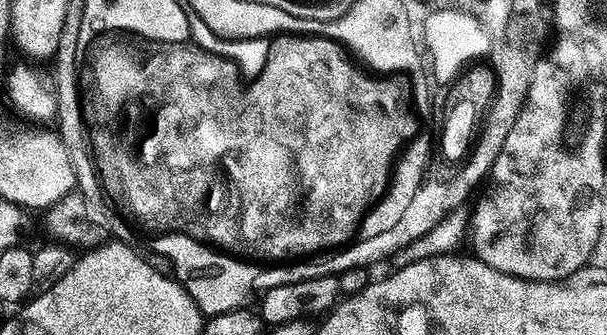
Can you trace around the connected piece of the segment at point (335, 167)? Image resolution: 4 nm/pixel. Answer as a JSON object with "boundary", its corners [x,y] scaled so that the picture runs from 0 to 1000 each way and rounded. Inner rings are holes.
{"boundary":[[[460,119],[460,131],[446,143],[446,179],[440,179],[440,215],[427,227],[427,251],[420,251],[420,263],[407,263],[407,275],[399,281],[390,269],[390,230],[387,215],[381,215],[381,191],[367,191],[367,179],[348,179],[348,167],[334,167],[333,158],[301,152],[282,158],[282,167],[264,182],[269,200],[255,200],[252,215],[245,197],[229,194],[204,143],[176,131],[163,140],[157,218],[148,212],[148,239],[143,242],[143,296],[133,304],[163,543],[170,552],[178,600],[217,672],[231,669],[244,681],[249,699],[301,693],[320,716],[333,716],[336,728],[386,767],[435,764],[440,782],[479,782],[488,770],[514,767],[577,728],[586,713],[618,600],[636,573],[657,457],[692,391],[677,337],[680,272],[674,224],[613,221],[603,200],[586,188],[565,134],[539,131],[539,119]],[[545,334],[585,334],[585,370],[545,370]]]}

